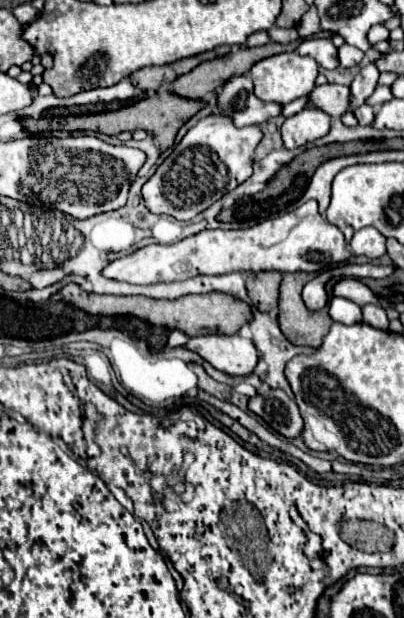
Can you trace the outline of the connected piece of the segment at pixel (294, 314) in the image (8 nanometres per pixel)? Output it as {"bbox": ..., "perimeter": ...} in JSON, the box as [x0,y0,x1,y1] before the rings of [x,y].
{"bbox":[278,273,332,349],"perimeter":[[[314,273],[284,275],[278,299],[278,323],[284,337],[292,345],[318,349],[324,339],[324,333],[328,333],[328,325],[332,325],[332,317],[328,315],[328,307],[320,311],[308,311],[302,303],[300,291],[312,277]]]}

